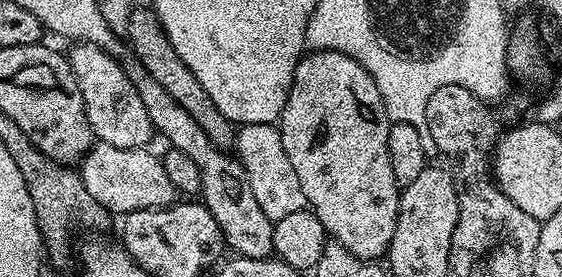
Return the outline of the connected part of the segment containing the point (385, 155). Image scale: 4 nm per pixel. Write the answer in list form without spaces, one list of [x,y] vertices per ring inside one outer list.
[[[314,50],[306,53],[295,68],[287,104],[279,119],[283,136],[283,152],[291,159],[308,209],[319,216],[326,235],[343,244],[347,252],[370,260],[381,260],[388,255],[391,236],[395,236],[399,187],[395,172],[391,172],[391,156],[387,136],[391,123],[383,108],[383,96],[371,80],[371,72],[351,56],[334,50]]]

